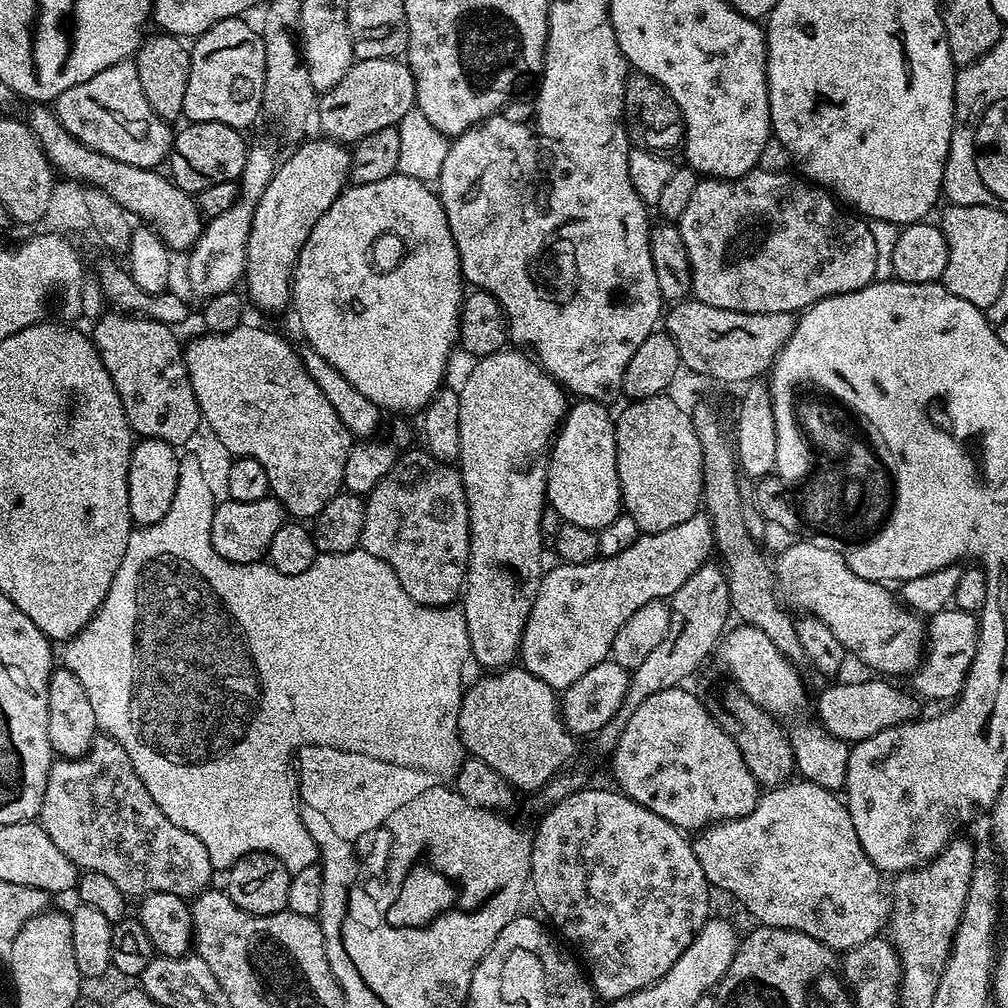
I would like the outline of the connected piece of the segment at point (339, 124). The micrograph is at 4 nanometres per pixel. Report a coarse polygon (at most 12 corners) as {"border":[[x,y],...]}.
{"border":[[400,58],[356,60],[315,119],[345,146],[416,107]]}

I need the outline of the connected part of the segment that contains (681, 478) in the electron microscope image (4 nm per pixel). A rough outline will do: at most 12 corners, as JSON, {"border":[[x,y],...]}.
{"border":[[671,395],[615,417],[623,511],[641,533],[702,508],[702,446]]}

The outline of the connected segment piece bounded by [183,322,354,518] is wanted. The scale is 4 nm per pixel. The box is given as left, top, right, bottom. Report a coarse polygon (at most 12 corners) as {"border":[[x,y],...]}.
{"border":[[241,322],[183,345],[206,428],[292,518],[354,438],[299,351]]}

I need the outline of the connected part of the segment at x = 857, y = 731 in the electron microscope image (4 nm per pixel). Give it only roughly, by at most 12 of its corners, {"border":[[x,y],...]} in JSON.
{"border":[[884,678],[832,684],[820,727],[845,742],[919,717],[921,701]]}

